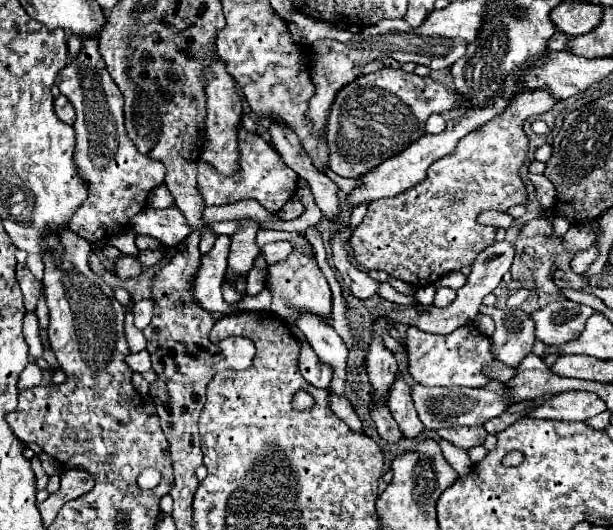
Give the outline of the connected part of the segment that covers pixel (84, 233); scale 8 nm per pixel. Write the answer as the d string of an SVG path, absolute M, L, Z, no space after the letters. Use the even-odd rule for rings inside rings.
M88 38L78 56L68 62L60 76L56 76L56 84L76 110L76 122L72 126L76 132L74 160L78 164L76 170L80 170L80 174L84 174L84 182L88 182L88 198L84 200L84 206L76 210L76 216L70 218L68 228L80 238L96 242L126 229L130 218L146 206L150 190L164 182L166 170L162 162L142 156L134 142L128 140L124 128L122 94L104 66L98 52L98 42Z

